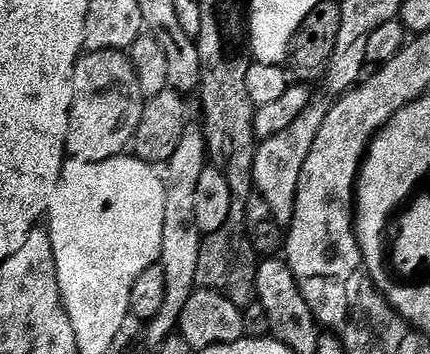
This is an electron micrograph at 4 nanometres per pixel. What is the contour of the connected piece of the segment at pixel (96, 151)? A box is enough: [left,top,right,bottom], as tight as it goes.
[65,51,145,163]

